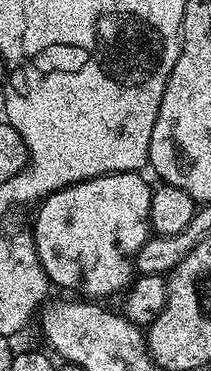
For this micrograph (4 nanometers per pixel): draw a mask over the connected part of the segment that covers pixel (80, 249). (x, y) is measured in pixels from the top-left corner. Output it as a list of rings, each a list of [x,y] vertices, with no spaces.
[[[140,172],[135,173],[105,173],[102,177],[92,177],[86,181],[80,181],[74,185],[69,185],[65,189],[60,189],[52,193],[50,197],[46,197],[44,201],[36,206],[35,216],[31,221],[31,228],[33,231],[33,242],[35,249],[39,255],[39,261],[43,263],[45,274],[48,275],[50,282],[54,286],[57,285],[61,289],[70,289],[70,294],[80,295],[85,299],[103,299],[101,297],[113,297],[124,294],[129,286],[135,280],[135,258],[137,253],[143,247],[143,243],[147,243],[151,236],[151,226],[149,220],[151,219],[151,199],[153,198],[153,189],[151,185],[141,178]]]

